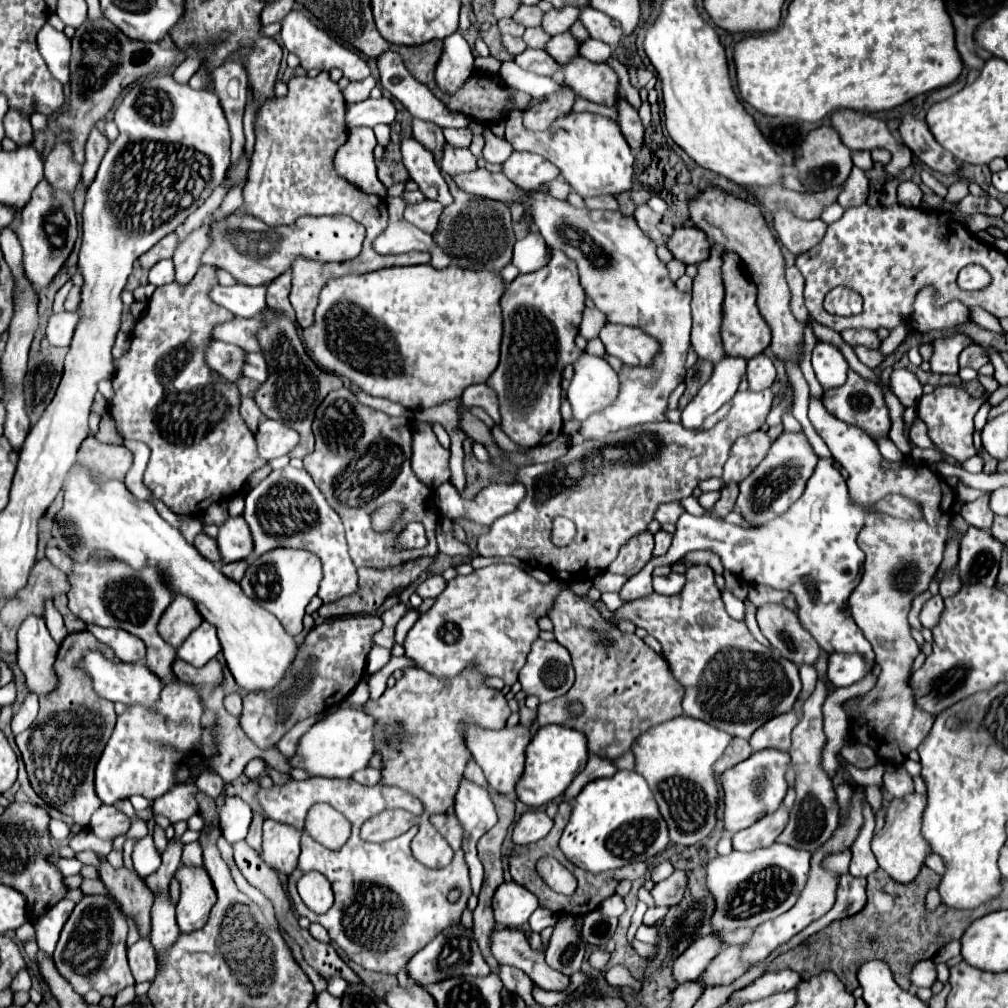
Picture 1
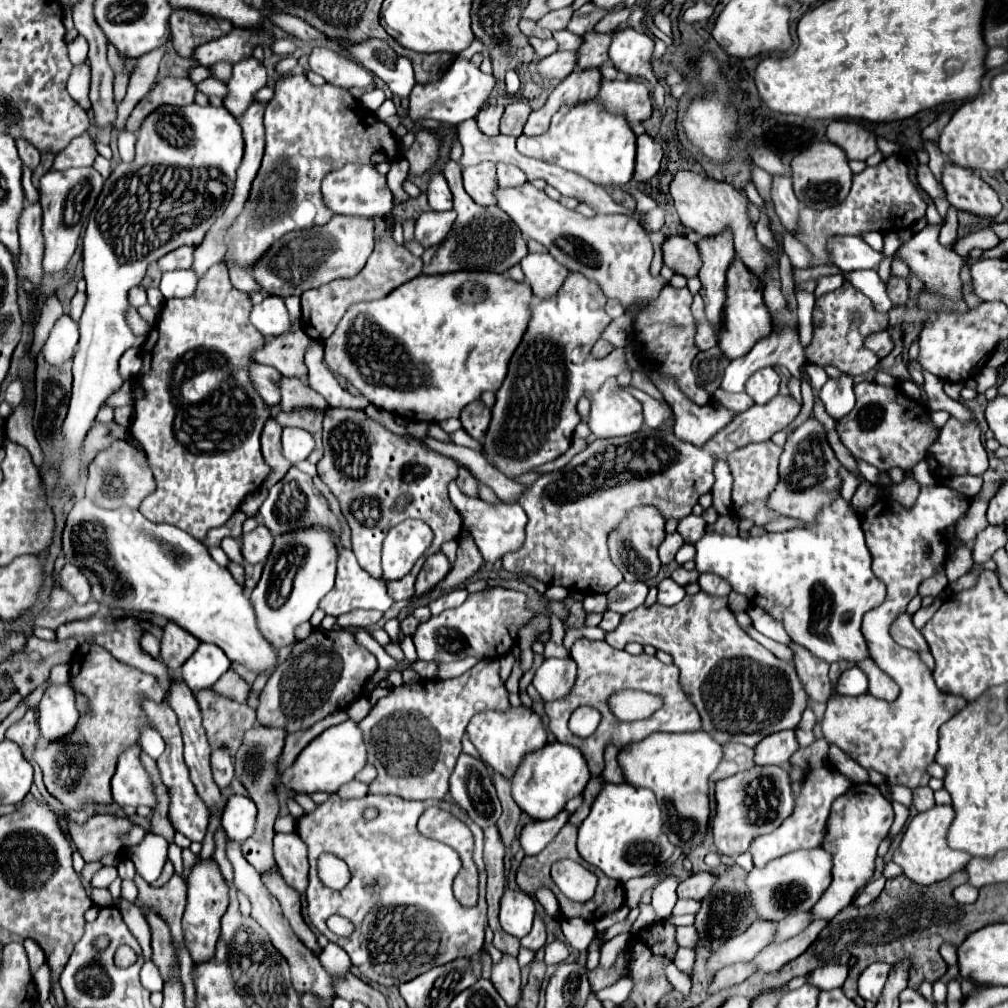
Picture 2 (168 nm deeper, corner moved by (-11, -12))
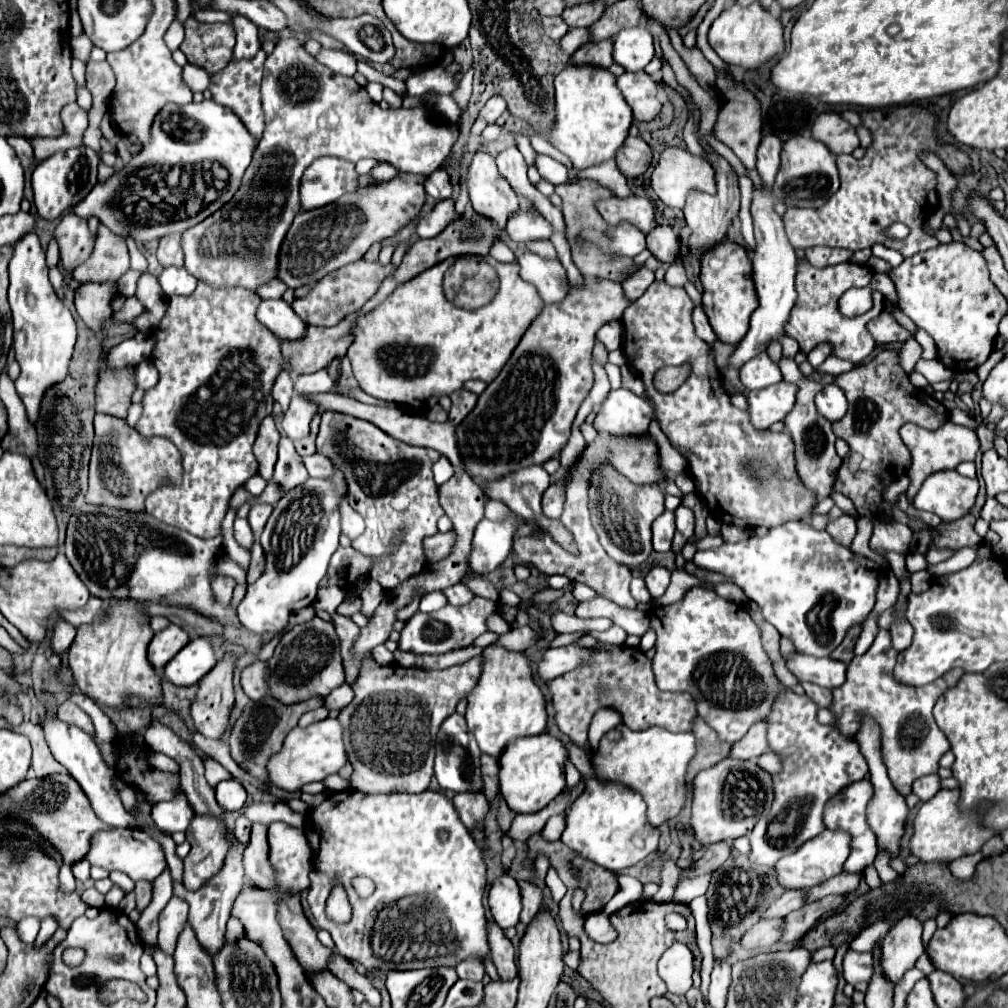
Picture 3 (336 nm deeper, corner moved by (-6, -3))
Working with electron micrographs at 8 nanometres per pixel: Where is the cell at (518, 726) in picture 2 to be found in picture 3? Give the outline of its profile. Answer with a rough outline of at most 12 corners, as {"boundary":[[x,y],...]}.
{"boundary":[[490,644],[468,696],[480,750],[546,728],[526,654]]}

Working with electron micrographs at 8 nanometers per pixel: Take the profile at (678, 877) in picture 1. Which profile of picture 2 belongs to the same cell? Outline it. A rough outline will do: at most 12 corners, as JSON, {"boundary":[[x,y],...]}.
{"boundary":[[693,873],[677,887],[677,897],[703,899],[717,875]]}

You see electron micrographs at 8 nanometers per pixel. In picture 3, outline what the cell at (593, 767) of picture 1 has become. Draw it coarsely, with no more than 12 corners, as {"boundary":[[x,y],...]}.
{"boundary":[[564,814],[552,816],[542,836],[546,840],[558,840],[566,828]]}

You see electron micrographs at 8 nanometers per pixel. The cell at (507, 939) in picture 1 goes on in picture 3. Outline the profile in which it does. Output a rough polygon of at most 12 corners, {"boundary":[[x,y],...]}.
{"boundary":[[520,882],[520,922],[532,924],[542,908],[542,890],[530,882]]}

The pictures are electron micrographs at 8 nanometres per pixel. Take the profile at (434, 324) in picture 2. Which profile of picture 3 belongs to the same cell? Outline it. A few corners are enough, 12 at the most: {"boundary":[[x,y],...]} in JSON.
{"boundary":[[454,258],[358,316],[360,388],[420,410],[490,384],[544,306],[516,262],[478,310]]}

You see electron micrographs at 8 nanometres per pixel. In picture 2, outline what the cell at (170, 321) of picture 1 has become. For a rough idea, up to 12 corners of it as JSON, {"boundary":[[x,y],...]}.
{"boundary":[[213,265],[141,347],[147,519],[199,541],[271,471],[265,337]]}

